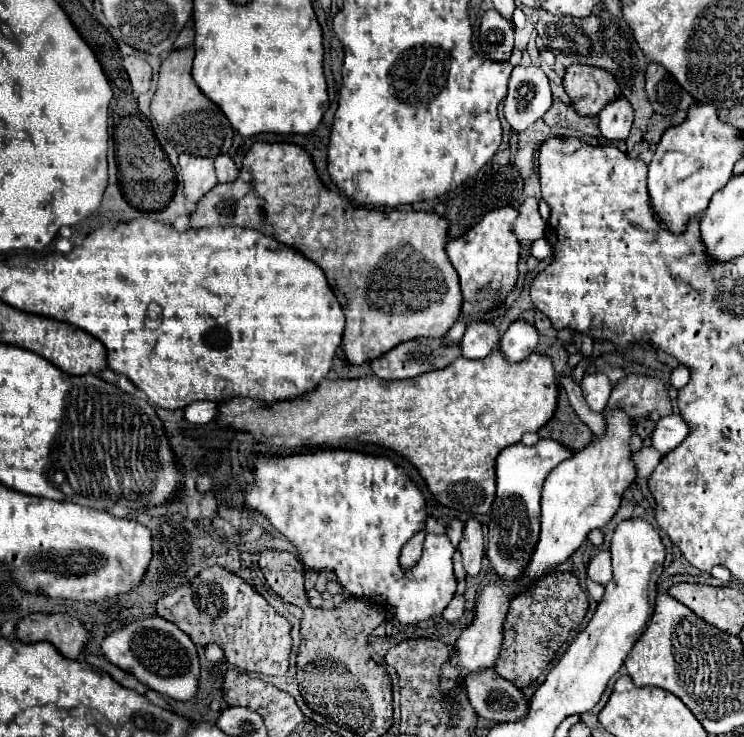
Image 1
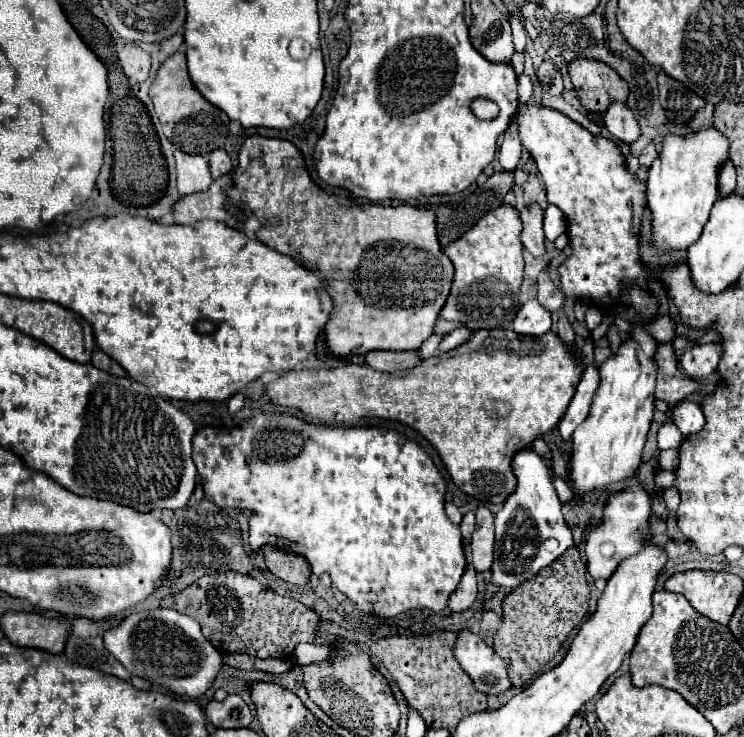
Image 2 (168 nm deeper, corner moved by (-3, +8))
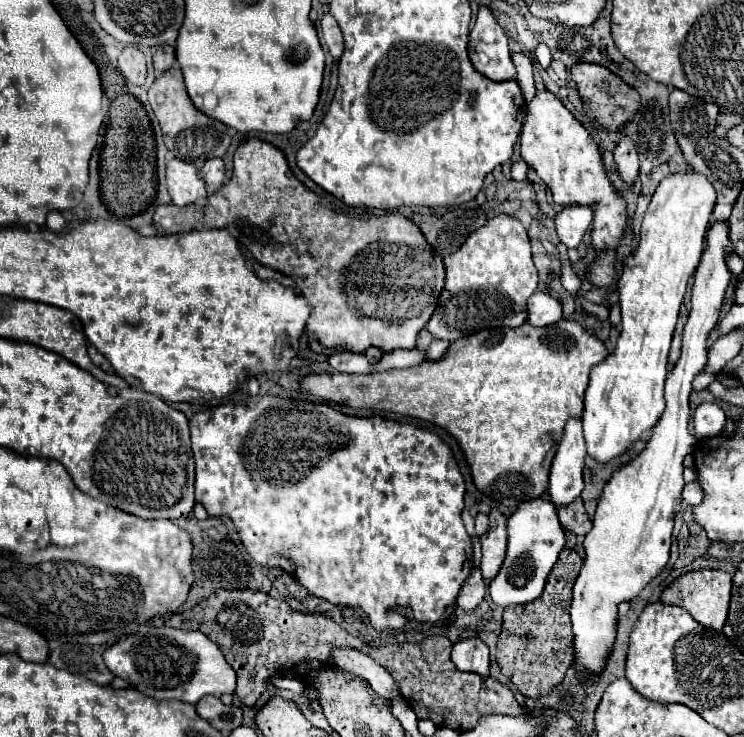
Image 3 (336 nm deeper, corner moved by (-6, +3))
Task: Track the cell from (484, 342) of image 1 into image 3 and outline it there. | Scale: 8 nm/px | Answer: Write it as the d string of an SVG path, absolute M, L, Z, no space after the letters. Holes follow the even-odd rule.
M433 340L433 342L429 344L429 348L427 348L427 360L439 360L439 358L445 354L447 348L449 348L449 342Z

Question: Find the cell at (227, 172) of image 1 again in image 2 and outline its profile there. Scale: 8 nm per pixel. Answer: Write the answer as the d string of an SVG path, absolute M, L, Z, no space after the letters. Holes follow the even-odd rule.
M216 149L210 153L210 171L212 171L214 179L228 173L230 169L232 169L232 159L224 149Z

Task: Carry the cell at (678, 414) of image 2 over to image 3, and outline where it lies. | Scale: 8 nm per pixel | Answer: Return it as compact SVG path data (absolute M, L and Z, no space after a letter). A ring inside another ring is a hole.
M703 402L701 406L697 406L695 416L693 416L695 432L697 436L717 436L723 430L725 420L727 420L725 412L719 404Z

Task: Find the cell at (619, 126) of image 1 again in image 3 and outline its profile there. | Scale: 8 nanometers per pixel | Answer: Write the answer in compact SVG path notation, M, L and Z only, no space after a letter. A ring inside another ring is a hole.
M621 140L615 146L613 158L615 158L615 168L617 168L619 176L621 176L621 180L627 186L633 186L637 176L639 176L639 160L637 160L635 144L631 140Z

